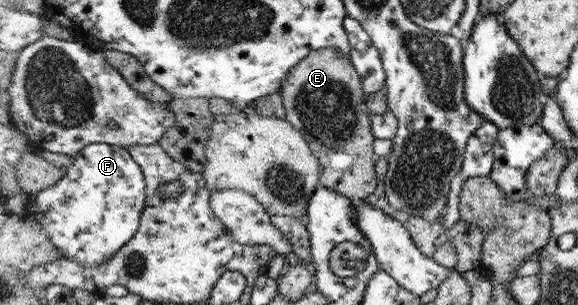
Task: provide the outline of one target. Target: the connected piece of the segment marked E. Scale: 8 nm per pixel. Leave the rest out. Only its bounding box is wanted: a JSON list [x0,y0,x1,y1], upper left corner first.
[279,49,377,202]

